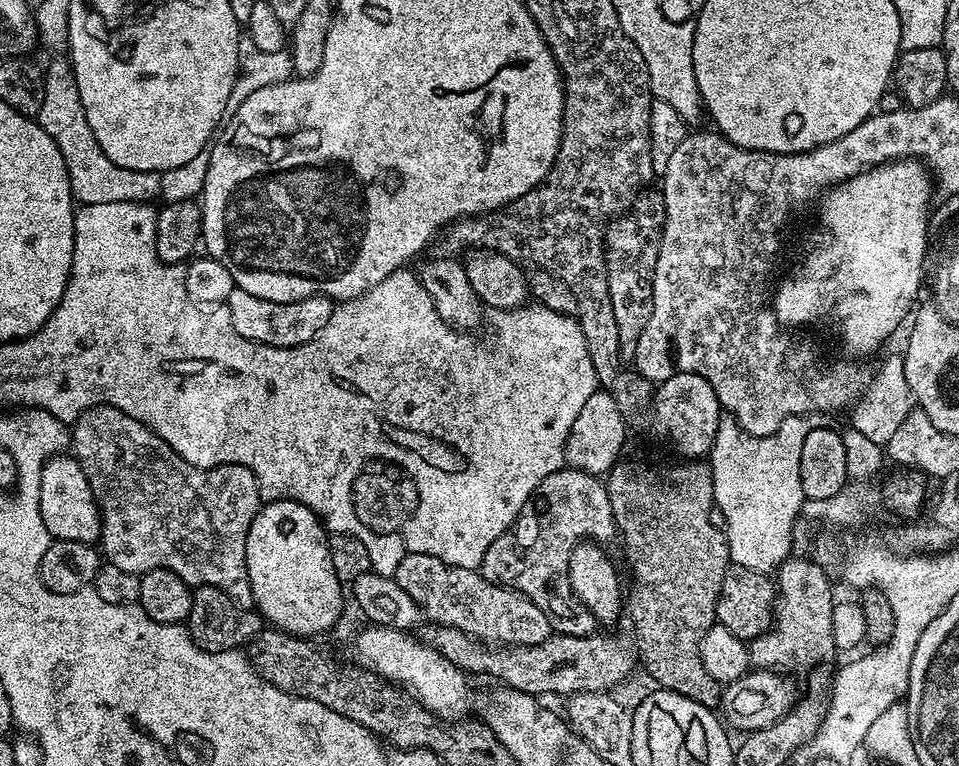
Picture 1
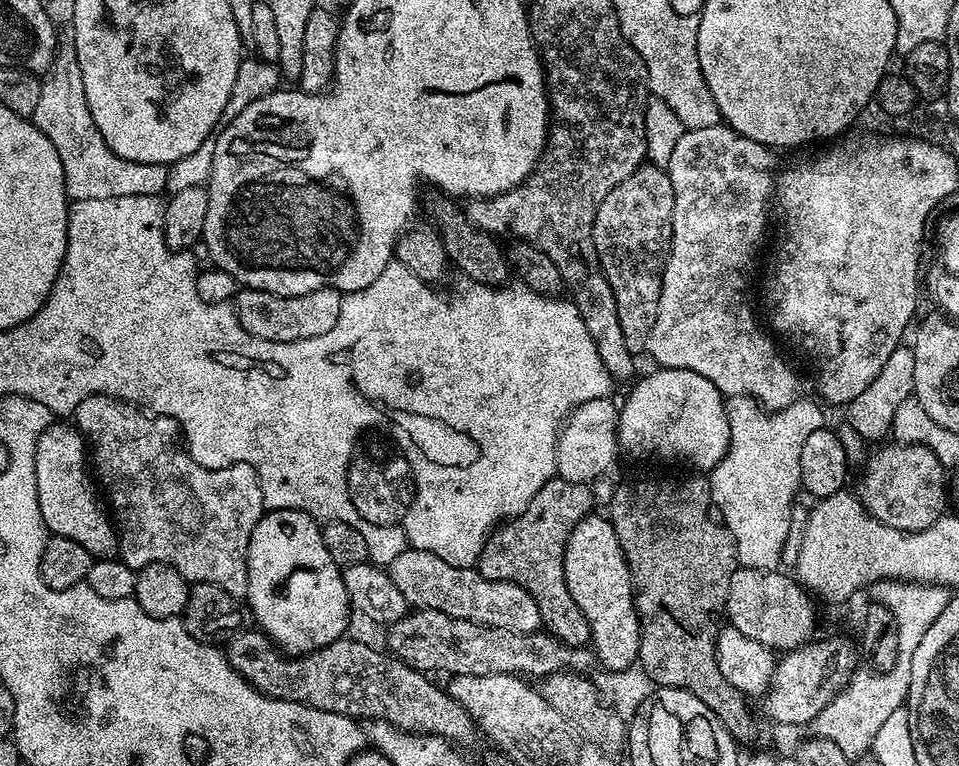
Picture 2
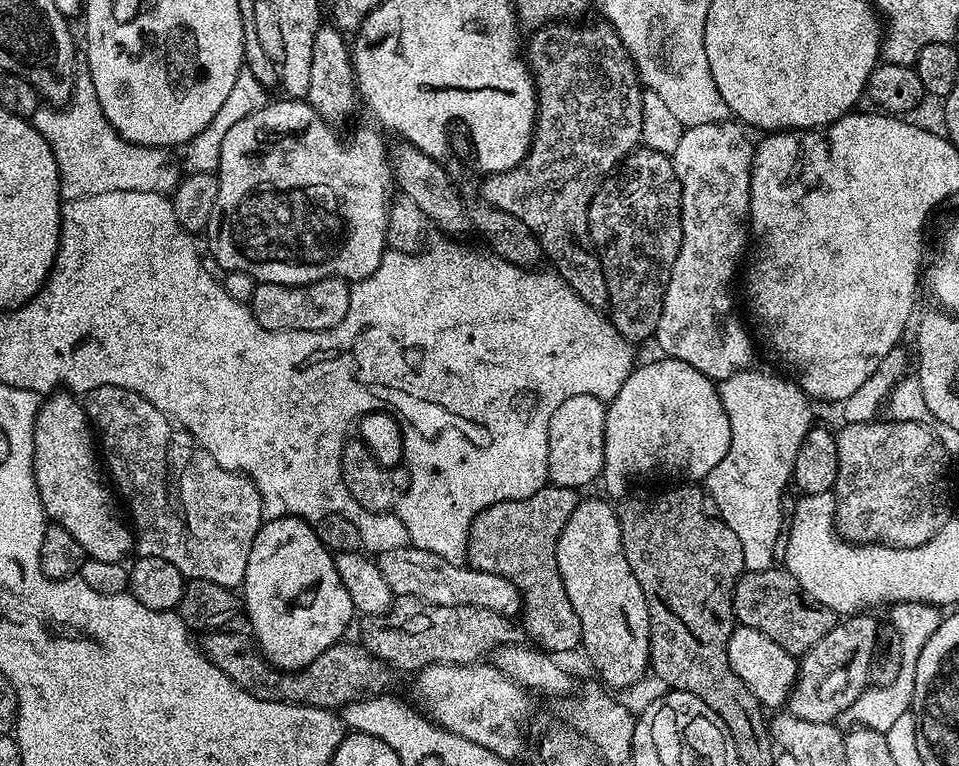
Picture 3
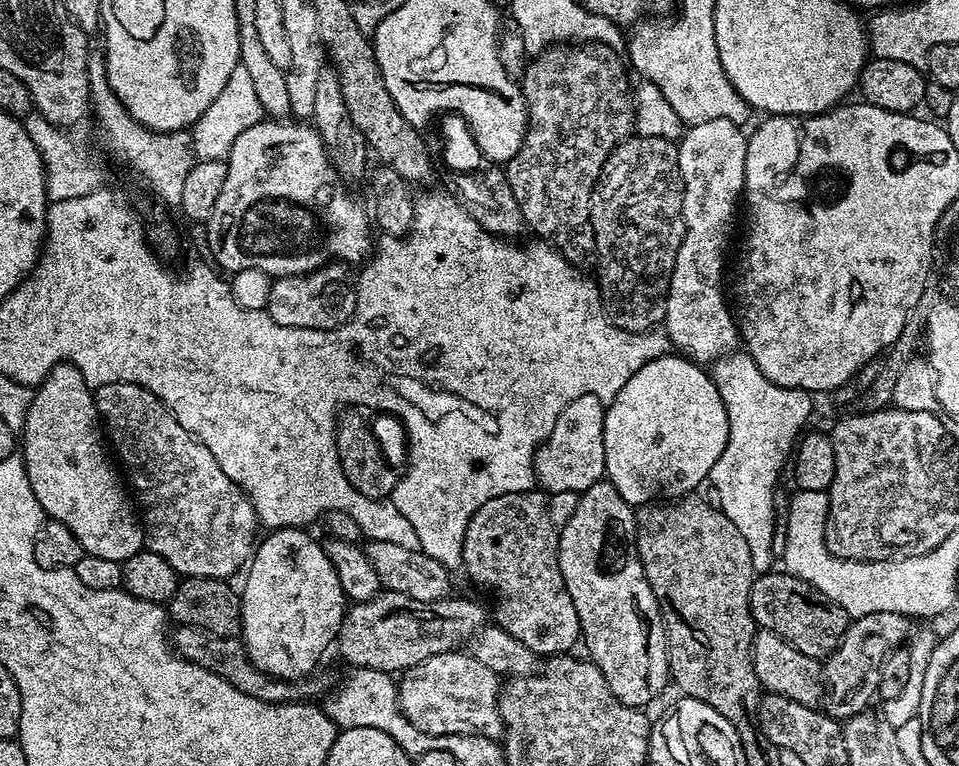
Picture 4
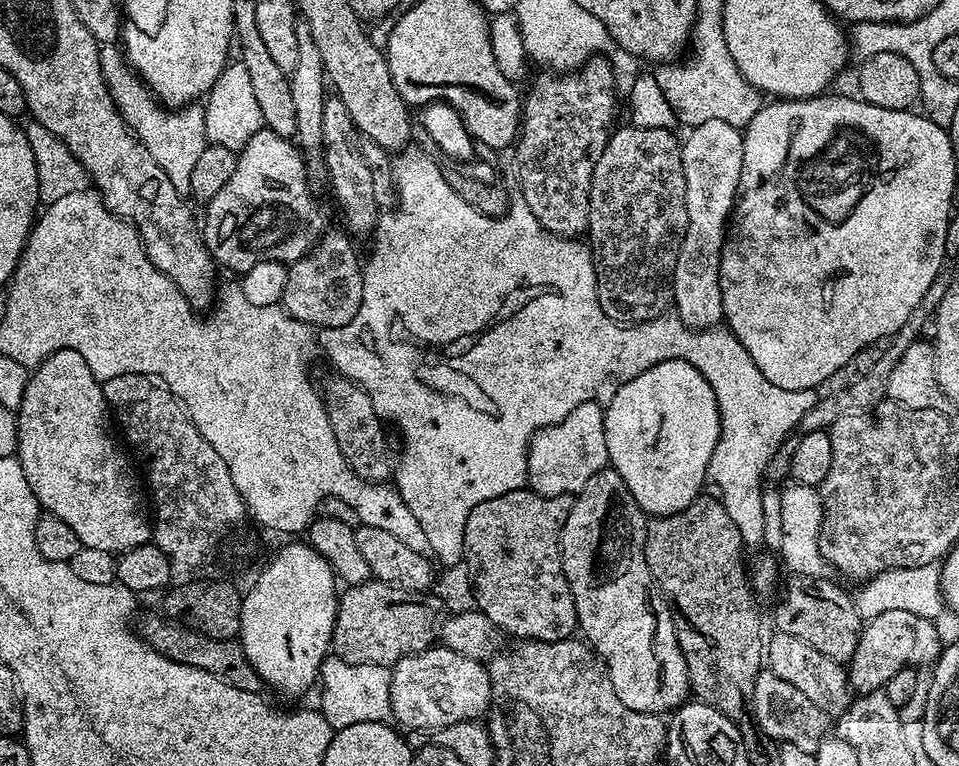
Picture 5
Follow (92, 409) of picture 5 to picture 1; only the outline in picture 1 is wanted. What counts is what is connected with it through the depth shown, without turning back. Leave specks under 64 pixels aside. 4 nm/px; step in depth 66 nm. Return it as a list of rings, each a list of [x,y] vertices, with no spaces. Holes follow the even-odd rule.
[[[57,454],[42,470],[42,486],[38,488],[40,513],[49,537],[95,545],[100,539],[100,509],[90,490],[90,482],[82,466],[71,454]]]

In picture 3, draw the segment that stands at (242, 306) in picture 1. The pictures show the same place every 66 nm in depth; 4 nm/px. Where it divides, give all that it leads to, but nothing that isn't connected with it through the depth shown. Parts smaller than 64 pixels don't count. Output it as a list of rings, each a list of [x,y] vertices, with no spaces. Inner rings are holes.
[[[331,276],[322,278],[313,284],[302,286],[286,286],[285,284],[257,283],[252,292],[250,307],[252,317],[271,332],[293,332],[306,330],[307,332],[321,332],[330,330],[346,318],[346,310],[350,310],[350,294],[352,289],[349,281]]]

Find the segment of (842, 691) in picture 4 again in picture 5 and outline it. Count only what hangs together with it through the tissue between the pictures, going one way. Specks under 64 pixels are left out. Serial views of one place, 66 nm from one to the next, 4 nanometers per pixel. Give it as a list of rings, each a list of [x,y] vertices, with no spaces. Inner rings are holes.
[[[886,610],[871,617],[861,627],[858,646],[846,664],[851,691],[856,694],[874,692],[903,668],[916,668],[919,664],[935,665],[942,651],[936,623],[935,619],[927,620],[918,614],[910,614],[907,610]]]

